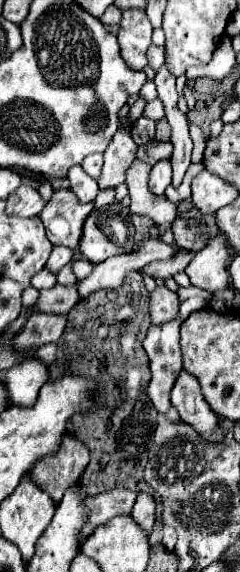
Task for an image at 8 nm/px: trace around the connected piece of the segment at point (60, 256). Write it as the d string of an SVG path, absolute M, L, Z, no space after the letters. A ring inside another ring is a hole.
M53 245L51 257L49 257L49 261L47 261L47 267L49 267L53 273L57 273L63 265L67 265L67 263L71 261L73 253L75 253L75 251L71 251L69 247L63 247L63 245Z

